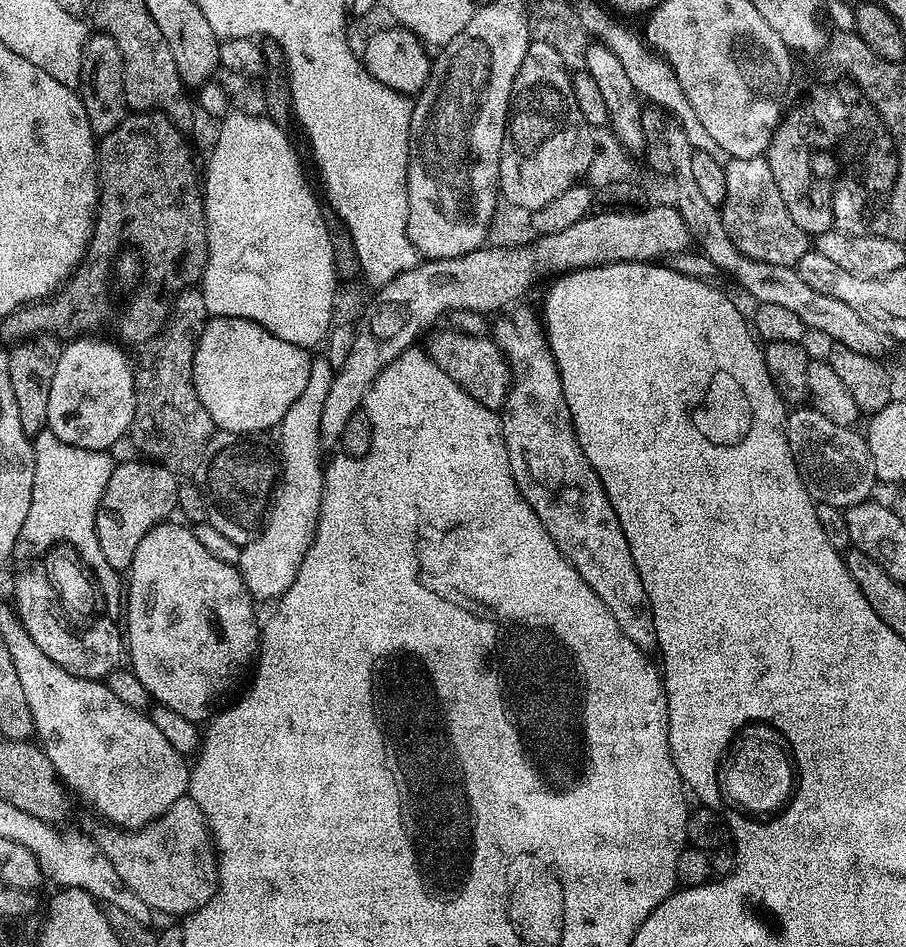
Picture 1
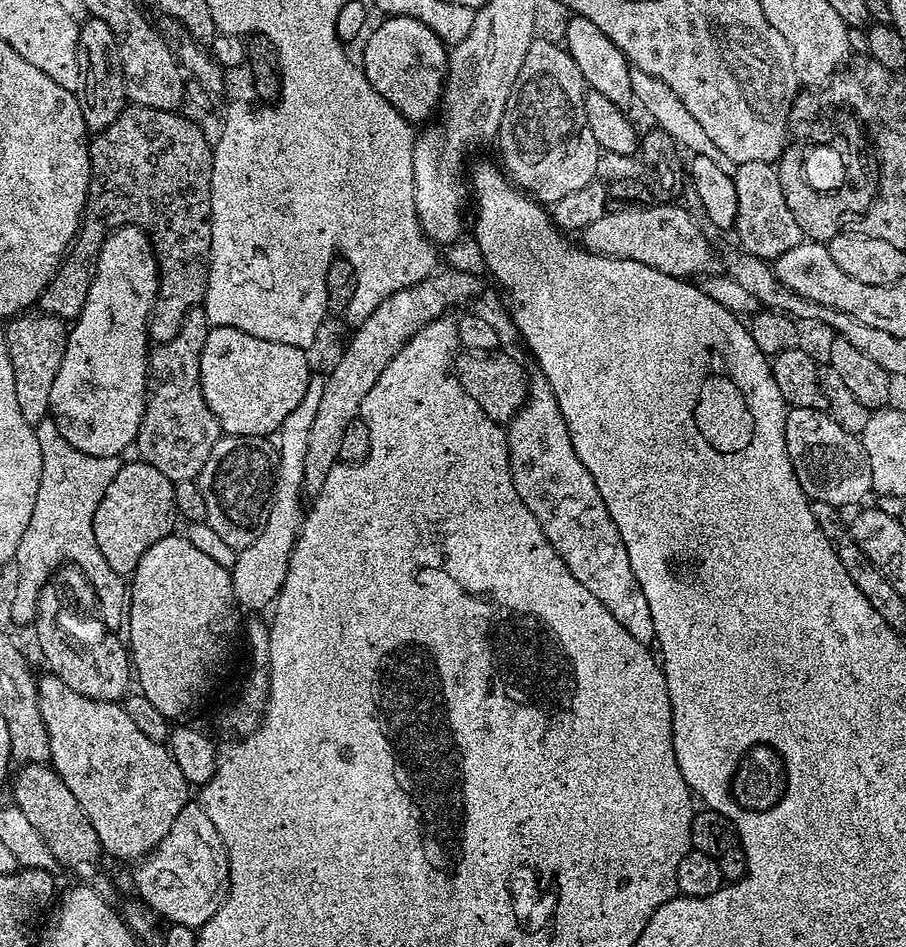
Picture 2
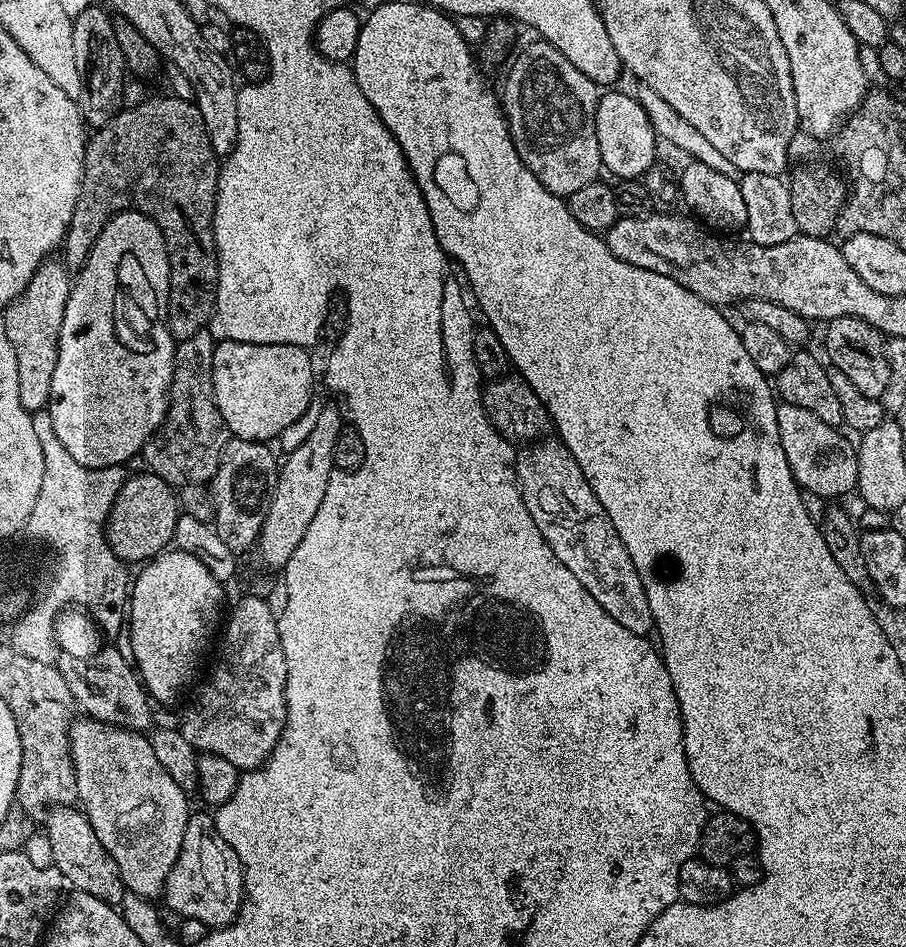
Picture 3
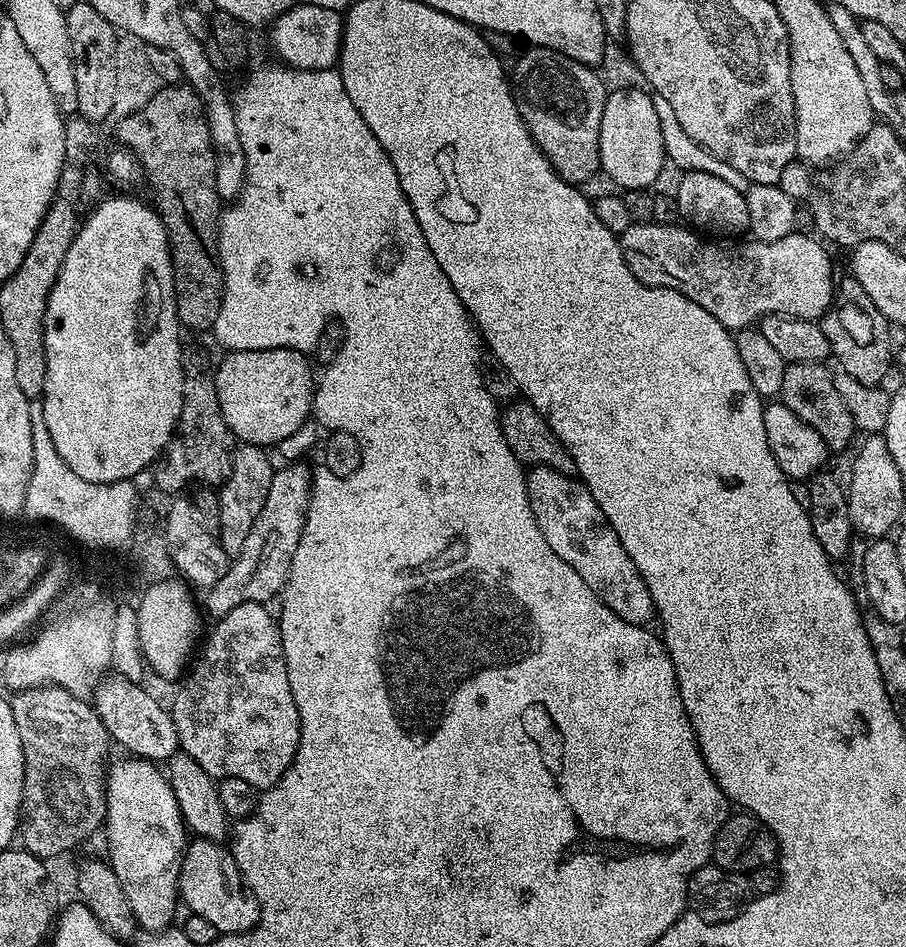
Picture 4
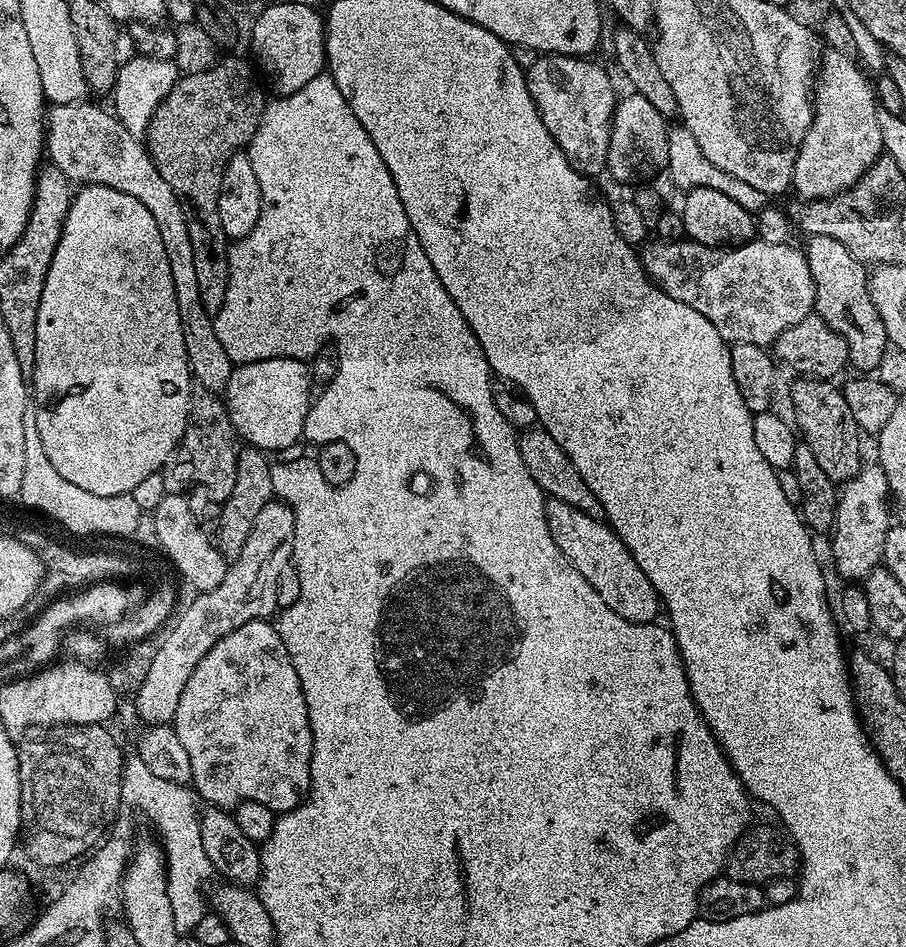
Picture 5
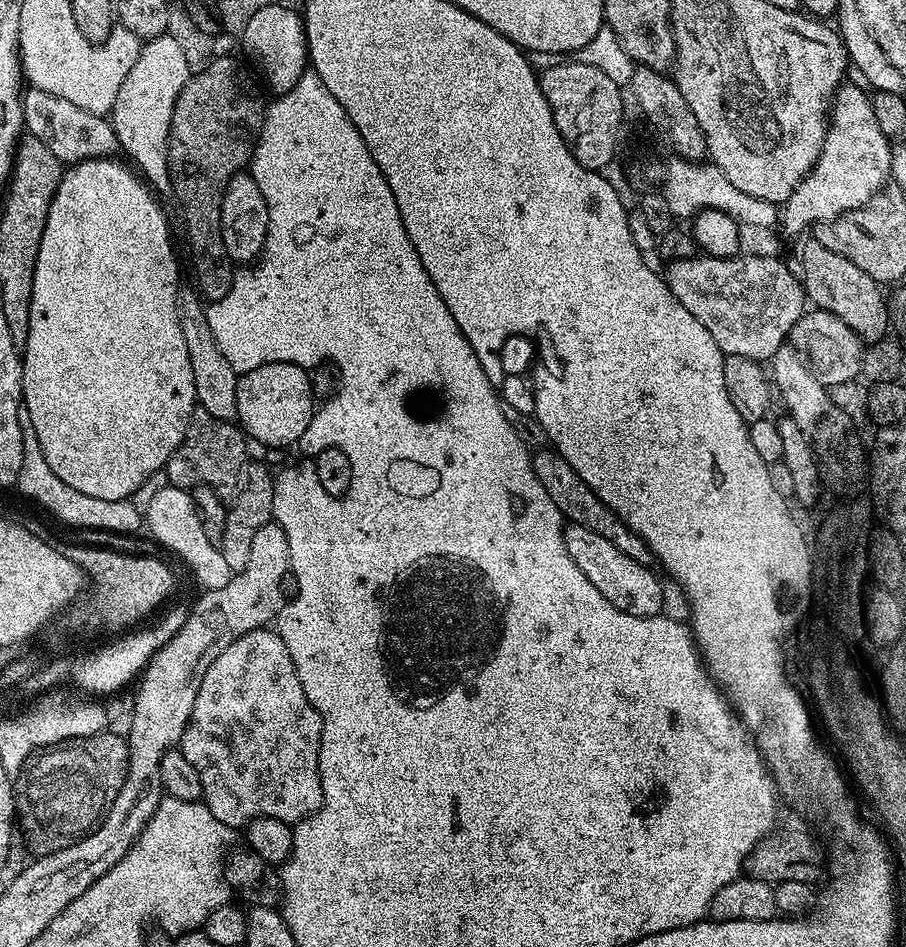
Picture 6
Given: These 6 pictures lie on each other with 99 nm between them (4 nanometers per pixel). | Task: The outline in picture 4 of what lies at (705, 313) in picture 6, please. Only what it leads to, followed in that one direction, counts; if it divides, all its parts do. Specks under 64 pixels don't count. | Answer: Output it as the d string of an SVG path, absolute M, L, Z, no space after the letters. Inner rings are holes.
M632 223L618 236L624 262L644 284L651 284L654 288L678 290L678 294L686 294L690 302L698 302L702 310L714 314L714 318L718 318L718 322L722 322L724 328L729 330L750 328L762 316L793 316L796 320L819 321L832 305L838 284L835 279L832 281L832 260L828 257L827 250L823 248L825 245L819 239L816 241L808 236L793 234L764 244L720 243L715 239L705 238L691 227L680 227L679 223Z

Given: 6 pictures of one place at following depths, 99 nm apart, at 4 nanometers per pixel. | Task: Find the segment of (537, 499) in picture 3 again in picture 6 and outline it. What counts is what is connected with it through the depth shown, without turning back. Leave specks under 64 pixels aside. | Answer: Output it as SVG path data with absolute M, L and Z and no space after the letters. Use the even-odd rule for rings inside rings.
M569 523L564 530L564 541L570 558L574 558L578 570L590 578L594 590L610 602L618 610L635 616L658 616L665 611L664 588L660 580L651 571L651 567L634 562L634 558L626 558L622 550L617 550L613 544L606 542L602 534L594 534L594 530L586 530L586 526Z

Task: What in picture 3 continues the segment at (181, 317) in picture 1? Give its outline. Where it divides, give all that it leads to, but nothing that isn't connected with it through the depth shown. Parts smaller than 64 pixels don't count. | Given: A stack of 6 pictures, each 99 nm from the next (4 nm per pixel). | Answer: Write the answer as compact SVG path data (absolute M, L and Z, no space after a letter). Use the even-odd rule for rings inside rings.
M205 330L179 341L172 385L168 391L168 412L156 435L144 445L142 460L150 471L178 490L187 484L208 484L218 470L218 462L230 433L214 394L212 363L217 341Z

